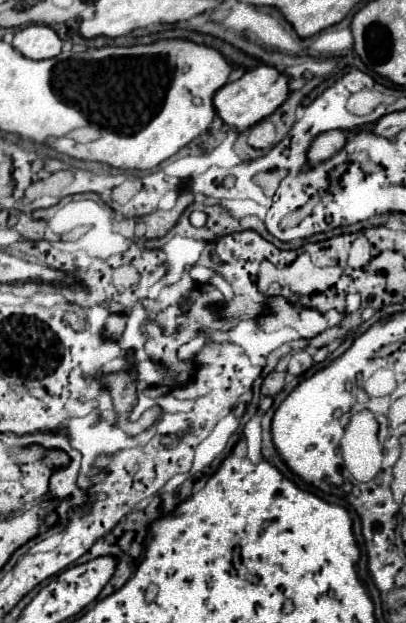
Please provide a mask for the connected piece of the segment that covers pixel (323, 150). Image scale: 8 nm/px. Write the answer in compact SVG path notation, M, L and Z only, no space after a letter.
M327 131L327 133L319 135L309 149L309 155L307 155L309 163L317 165L317 163L333 157L345 145L345 139L347 139L345 131Z

